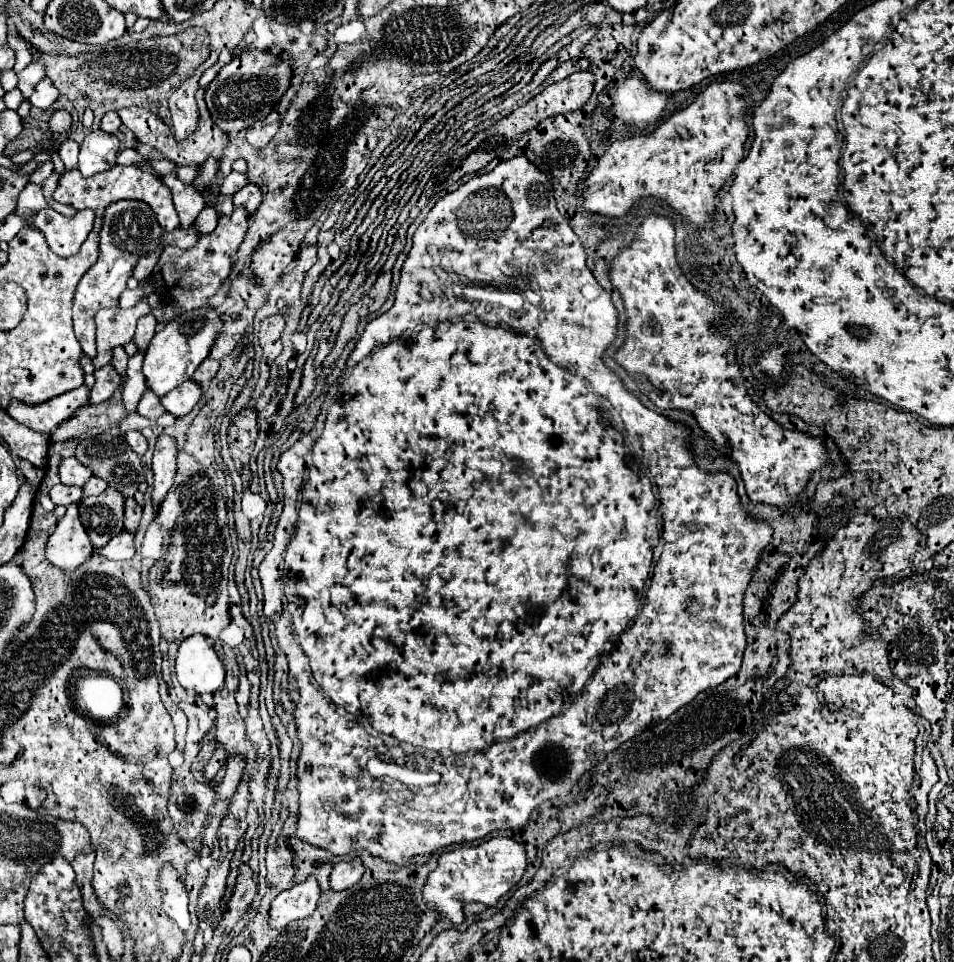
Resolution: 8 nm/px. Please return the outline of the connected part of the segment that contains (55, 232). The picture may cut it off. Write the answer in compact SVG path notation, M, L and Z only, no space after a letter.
M54 209L40 211L32 221L42 233L56 255L70 257L80 251L94 225L94 211L82 209L72 217L66 217Z

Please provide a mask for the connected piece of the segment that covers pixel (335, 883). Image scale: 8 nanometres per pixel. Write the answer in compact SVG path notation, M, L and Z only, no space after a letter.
M358 859L340 861L330 873L330 887L332 887L332 891L350 889L352 885L356 885L362 879L362 873L364 873L362 861L358 861Z

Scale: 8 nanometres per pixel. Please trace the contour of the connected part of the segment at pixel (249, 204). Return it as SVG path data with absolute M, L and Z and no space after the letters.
M246 185L234 193L232 203L234 207L244 207L248 213L254 213L254 209L260 205L260 189L256 185Z

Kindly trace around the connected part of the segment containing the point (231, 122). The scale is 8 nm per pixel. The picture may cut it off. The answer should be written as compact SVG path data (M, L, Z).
M248 49L240 57L232 59L218 77L208 85L206 105L212 115L212 121L224 131L242 131L254 125L254 121L264 119L274 105L280 101L284 91L290 85L290 63L270 55L268 51Z

